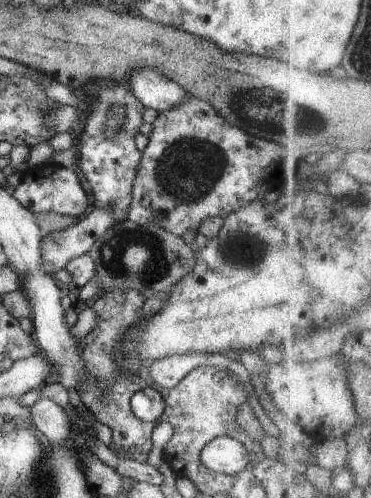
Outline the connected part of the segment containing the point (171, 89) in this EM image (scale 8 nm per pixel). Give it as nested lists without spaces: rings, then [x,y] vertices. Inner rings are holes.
[[[142,68],[132,72],[132,76],[125,84],[146,108],[158,112],[172,110],[174,104],[176,106],[184,104],[188,96],[180,84],[172,82],[152,68]]]

